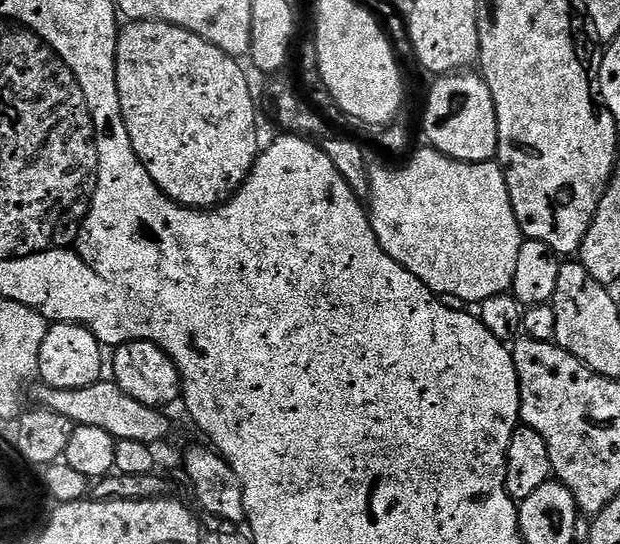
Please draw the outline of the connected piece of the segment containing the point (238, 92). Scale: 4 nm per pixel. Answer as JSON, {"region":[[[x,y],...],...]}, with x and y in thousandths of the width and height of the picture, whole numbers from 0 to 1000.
{"region":[[[211,37],[194,53],[185,145],[198,226],[234,316],[240,316],[265,357],[292,379],[345,382],[365,371],[392,340],[418,287],[421,259],[411,248],[415,188],[405,182],[405,158],[385,119],[356,88],[271,40]]]}

